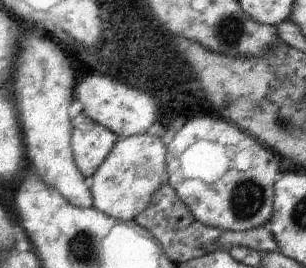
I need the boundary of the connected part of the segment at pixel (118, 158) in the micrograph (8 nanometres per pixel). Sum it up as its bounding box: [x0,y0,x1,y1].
[89,134,167,221]

